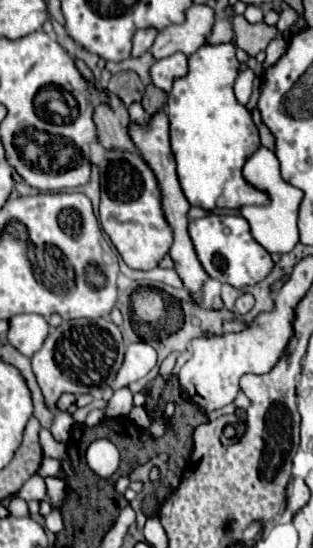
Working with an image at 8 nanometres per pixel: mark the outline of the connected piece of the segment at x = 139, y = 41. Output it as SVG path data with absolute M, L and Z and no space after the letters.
M146 28L146 30L138 30L136 36L134 36L134 46L132 46L132 56L138 58L142 54L146 54L152 44L154 44L154 38L156 38L156 30L154 28Z

